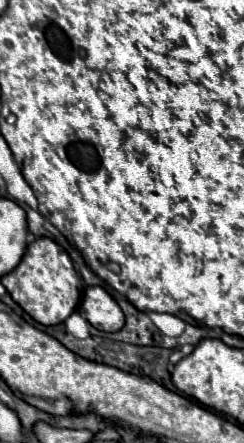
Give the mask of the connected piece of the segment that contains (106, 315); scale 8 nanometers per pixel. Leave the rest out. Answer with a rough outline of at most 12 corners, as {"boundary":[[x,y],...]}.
{"boundary":[[88,286],[78,306],[94,328],[118,332],[124,314],[102,286]]}

